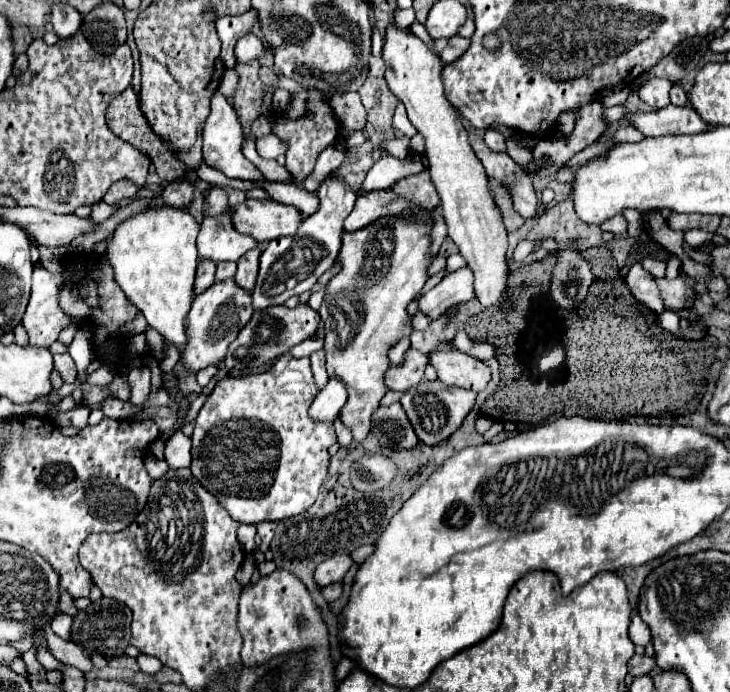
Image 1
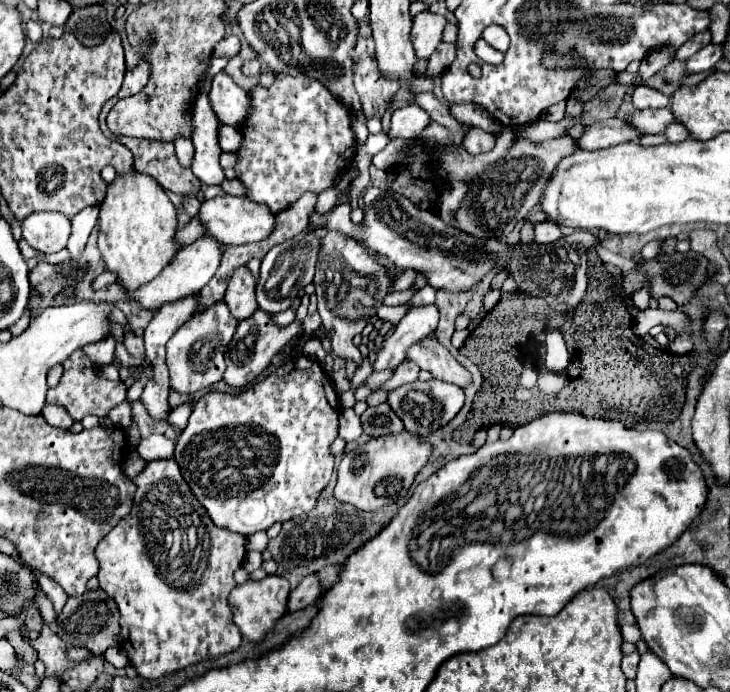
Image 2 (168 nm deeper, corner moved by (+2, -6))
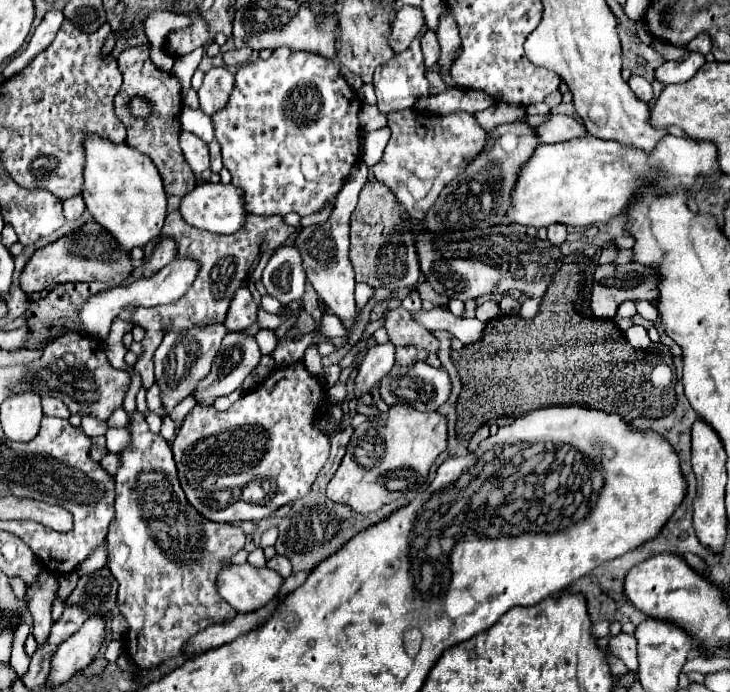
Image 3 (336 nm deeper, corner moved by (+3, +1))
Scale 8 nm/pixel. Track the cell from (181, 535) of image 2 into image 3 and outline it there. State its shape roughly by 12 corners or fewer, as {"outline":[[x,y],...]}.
{"outline":[[143,415],[115,475],[107,567],[149,669],[237,611],[245,535],[185,497]]}

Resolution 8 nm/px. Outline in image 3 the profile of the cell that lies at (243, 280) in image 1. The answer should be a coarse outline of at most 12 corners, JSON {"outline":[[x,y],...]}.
{"outline":[[247,285],[235,291],[227,329],[247,329],[257,319],[257,305]]}

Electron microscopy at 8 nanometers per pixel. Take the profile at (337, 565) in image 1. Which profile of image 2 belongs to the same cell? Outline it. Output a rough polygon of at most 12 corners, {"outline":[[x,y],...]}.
{"outline":[[314,574],[288,596],[288,614],[314,604],[324,588]]}

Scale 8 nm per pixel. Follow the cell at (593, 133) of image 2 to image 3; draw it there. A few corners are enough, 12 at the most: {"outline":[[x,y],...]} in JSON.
{"outline":[[551,115],[539,129],[541,143],[587,135],[585,125],[567,115]]}

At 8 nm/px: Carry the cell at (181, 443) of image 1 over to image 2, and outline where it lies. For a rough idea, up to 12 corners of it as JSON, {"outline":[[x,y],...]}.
{"outline":[[162,434],[140,438],[136,452],[146,462],[172,458],[174,442]]}

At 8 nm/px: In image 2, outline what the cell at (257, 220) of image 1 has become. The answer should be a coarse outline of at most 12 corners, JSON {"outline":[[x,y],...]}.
{"outline":[[244,196],[204,200],[198,220],[230,246],[260,242],[274,214]]}

